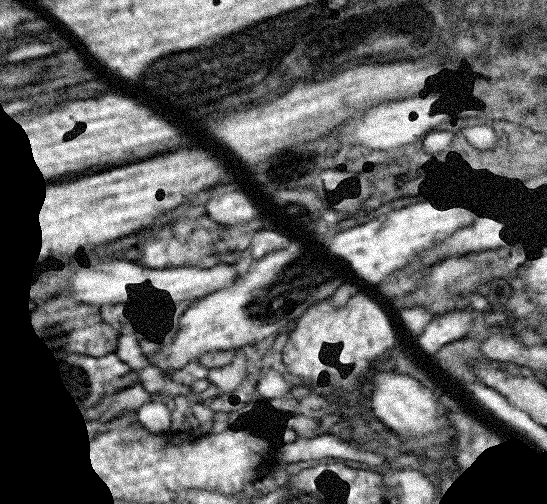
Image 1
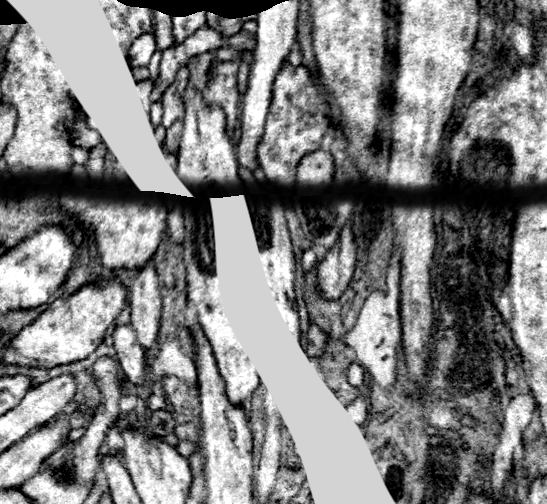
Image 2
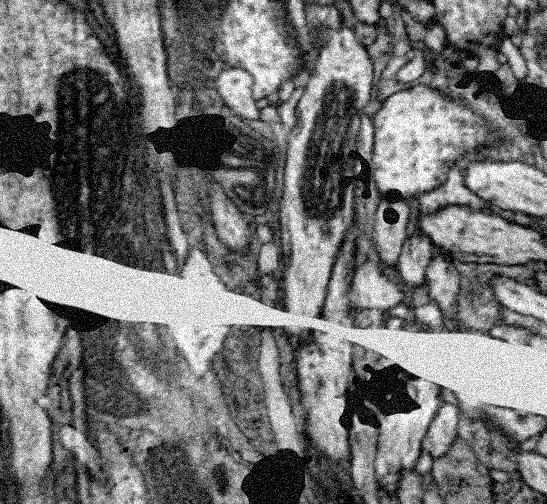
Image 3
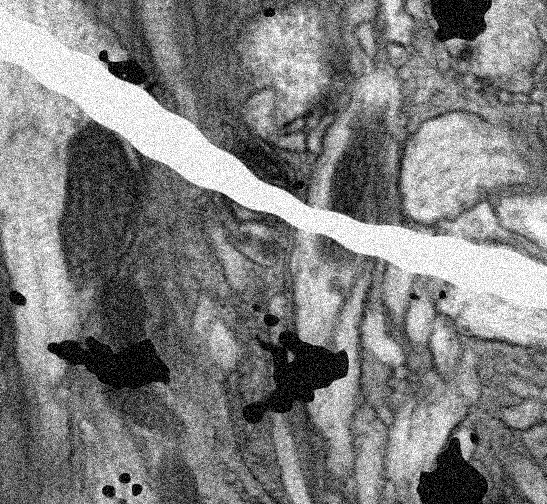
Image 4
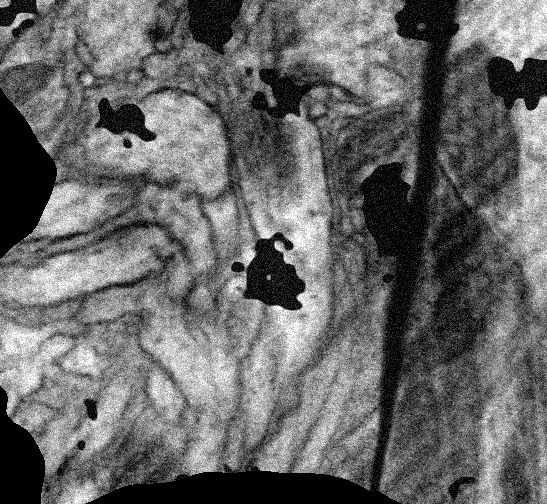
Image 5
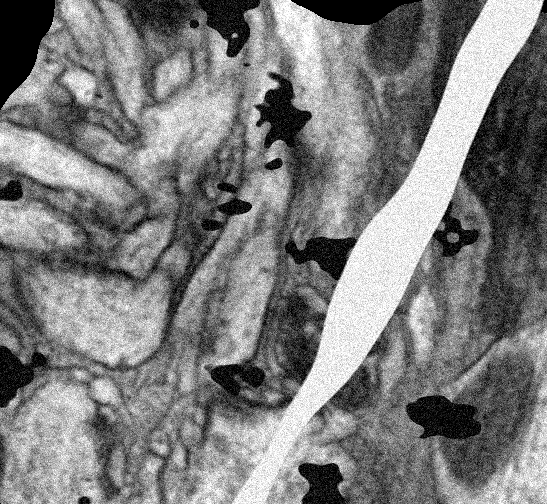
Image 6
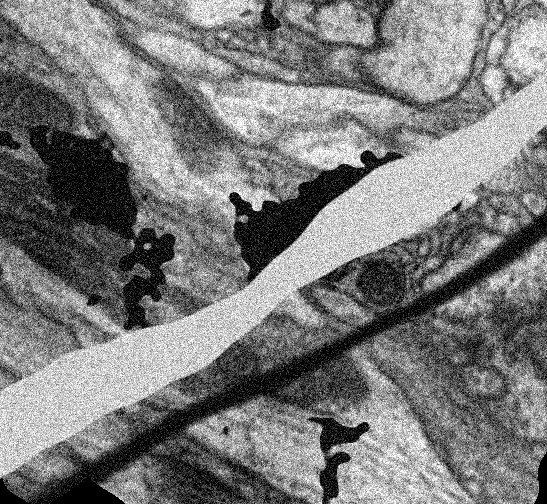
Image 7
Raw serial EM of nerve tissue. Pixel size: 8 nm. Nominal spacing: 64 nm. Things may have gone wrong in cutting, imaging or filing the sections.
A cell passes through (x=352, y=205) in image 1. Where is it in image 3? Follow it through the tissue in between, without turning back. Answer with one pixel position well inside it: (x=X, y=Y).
(x=235, y=234)

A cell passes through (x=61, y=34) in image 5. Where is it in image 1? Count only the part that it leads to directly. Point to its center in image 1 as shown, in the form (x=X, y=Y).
(x=192, y=502)

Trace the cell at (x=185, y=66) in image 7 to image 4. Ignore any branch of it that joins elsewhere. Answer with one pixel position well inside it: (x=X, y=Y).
(x=370, y=437)

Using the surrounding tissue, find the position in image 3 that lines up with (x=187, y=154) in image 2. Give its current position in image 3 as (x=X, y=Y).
(x=357, y=49)

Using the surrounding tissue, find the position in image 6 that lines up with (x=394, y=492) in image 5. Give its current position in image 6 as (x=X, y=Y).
(x=440, y=22)

